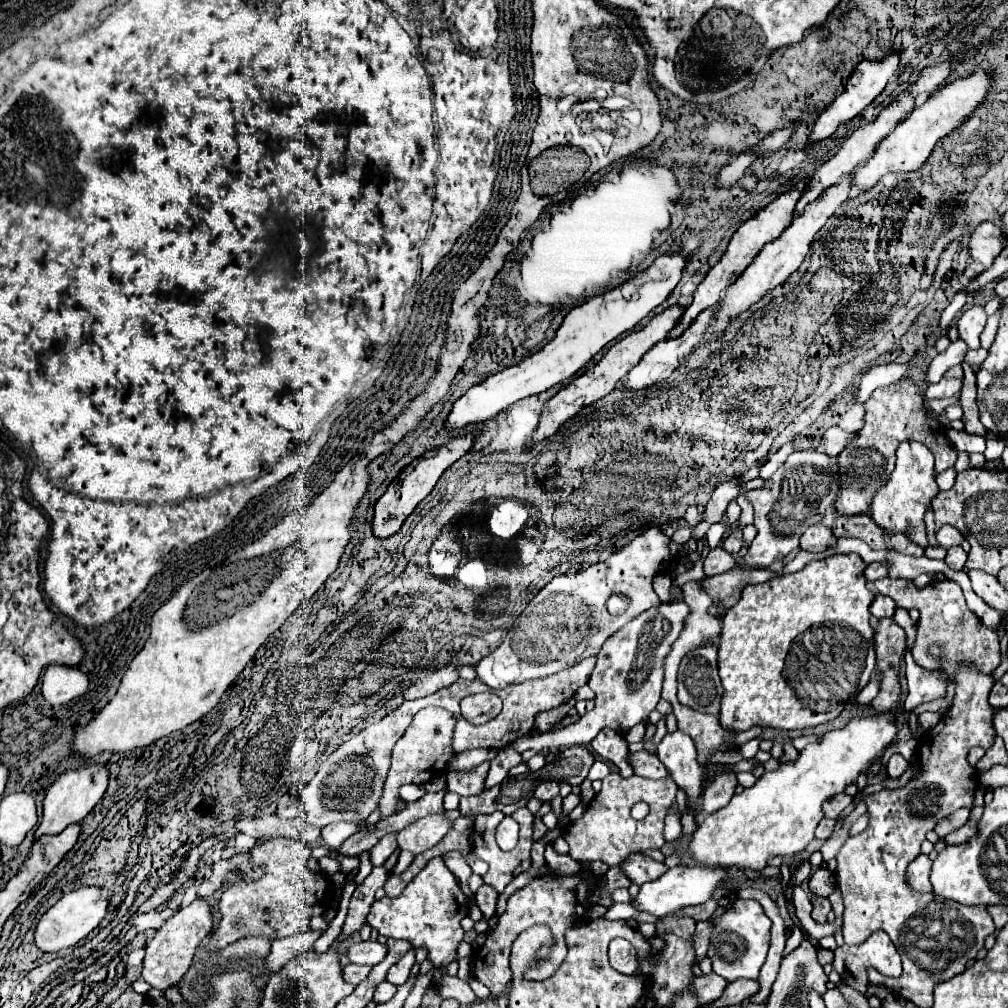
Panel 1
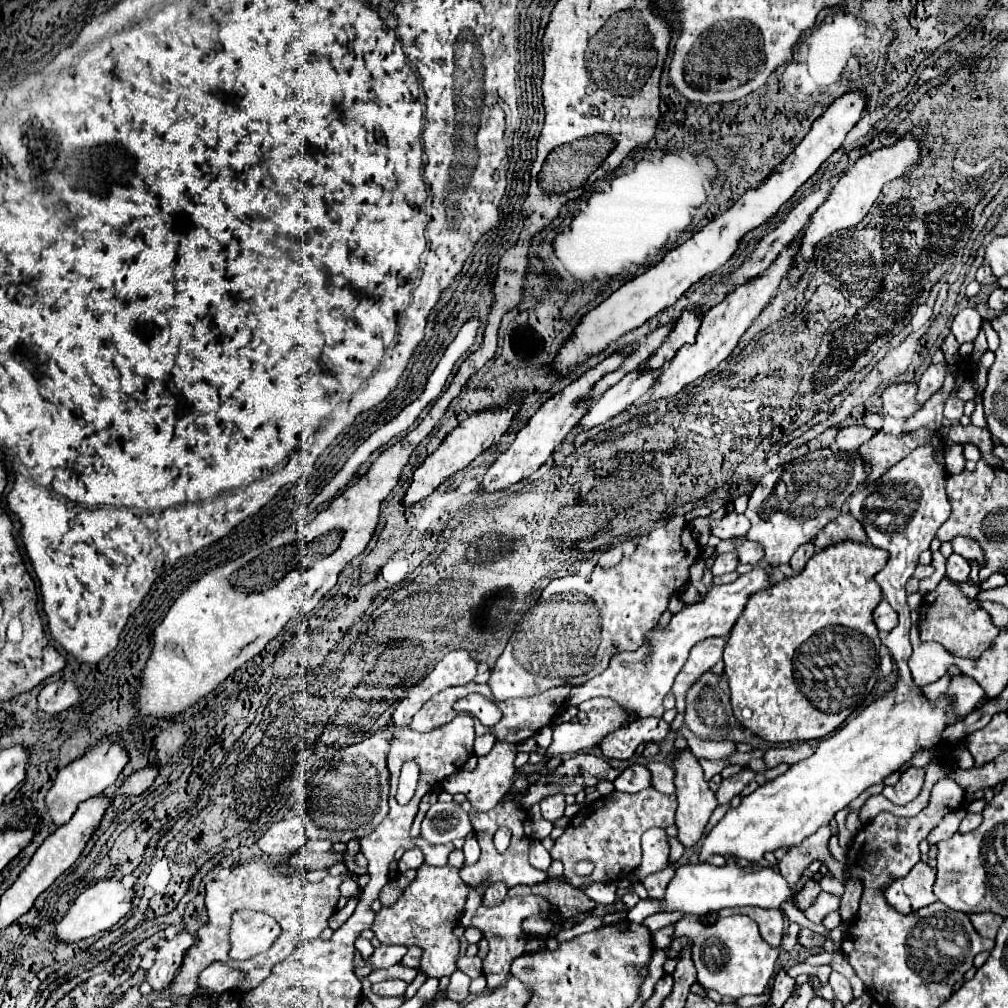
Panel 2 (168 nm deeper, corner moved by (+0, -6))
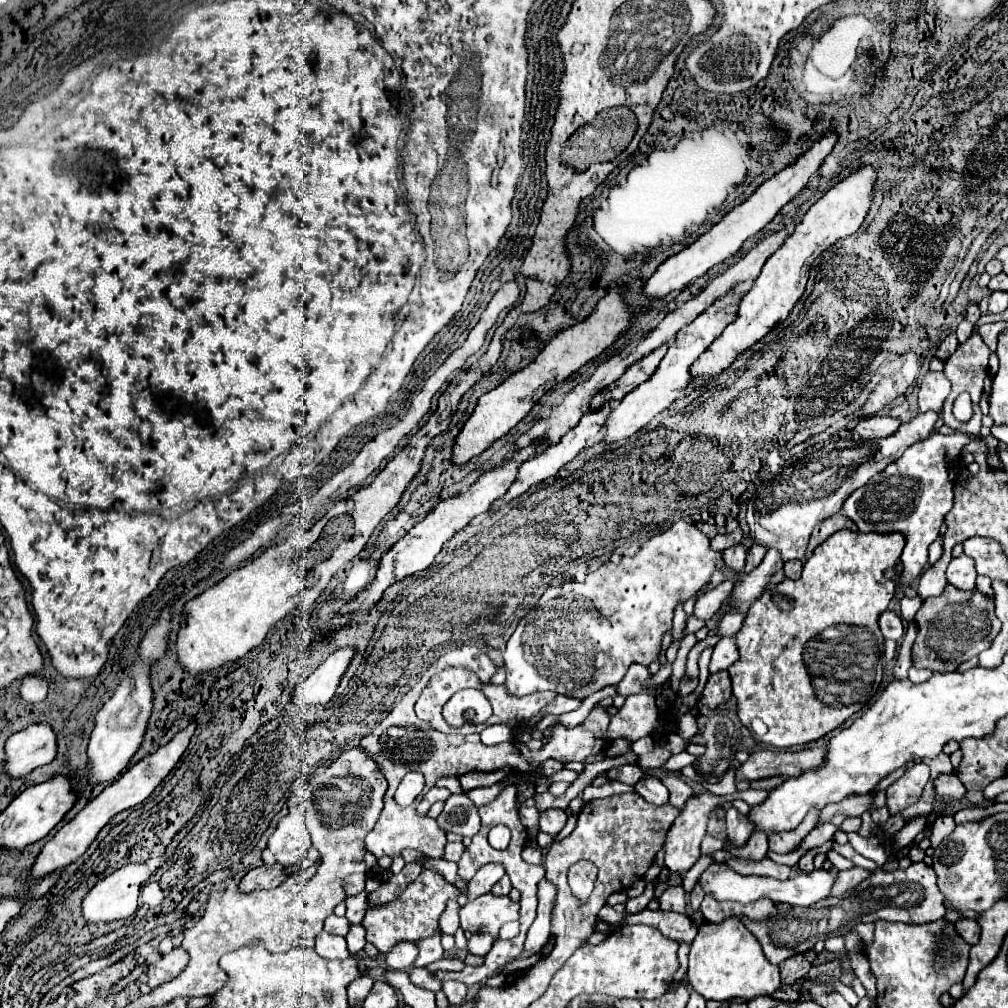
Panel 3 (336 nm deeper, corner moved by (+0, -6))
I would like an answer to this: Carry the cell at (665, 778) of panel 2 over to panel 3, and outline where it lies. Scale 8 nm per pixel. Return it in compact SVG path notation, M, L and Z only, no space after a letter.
M675 773L663 775L661 781L663 781L663 785L669 789L669 803L675 805L677 809L681 809L681 807L685 805L687 795L693 795L693 793L695 793L693 787L691 787L685 779L681 779L679 775L675 775Z

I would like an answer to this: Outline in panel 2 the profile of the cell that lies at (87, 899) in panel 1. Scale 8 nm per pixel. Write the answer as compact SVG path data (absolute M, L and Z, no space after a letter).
M103 879L99 883L95 883L93 887L85 889L75 903L71 905L69 913L57 923L57 939L61 941L81 941L93 935L99 935L107 929L111 929L117 921L121 921L133 907L133 897L135 897L135 889L133 887L125 887L121 879Z

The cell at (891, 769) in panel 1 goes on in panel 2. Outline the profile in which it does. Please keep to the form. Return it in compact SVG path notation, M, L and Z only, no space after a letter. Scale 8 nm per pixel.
M909 767L905 773L901 773L895 785L887 785L883 789L883 795L895 805L905 805L913 801L923 787L923 773L925 773L923 767Z

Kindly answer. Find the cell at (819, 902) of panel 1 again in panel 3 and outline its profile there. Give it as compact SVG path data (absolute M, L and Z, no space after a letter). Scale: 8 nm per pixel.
M809 949L807 953L797 953L789 959L785 959L783 963L779 963L779 969L781 969L781 981L783 983L795 983L797 979L805 977L807 971L811 969L811 963L815 961L817 953L815 949Z

